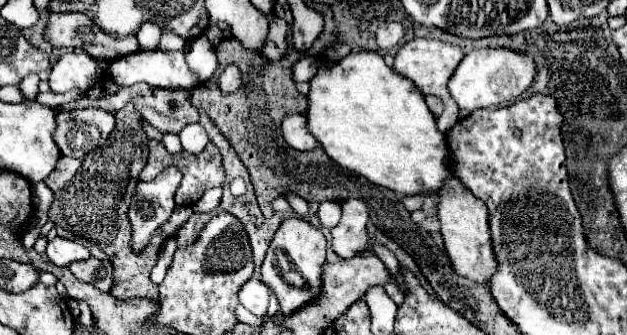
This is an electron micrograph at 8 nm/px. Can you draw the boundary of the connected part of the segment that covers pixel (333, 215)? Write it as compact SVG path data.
M332 200L322 202L320 208L318 208L318 218L320 218L322 226L334 228L338 224L338 220L340 220L340 204L332 202Z

